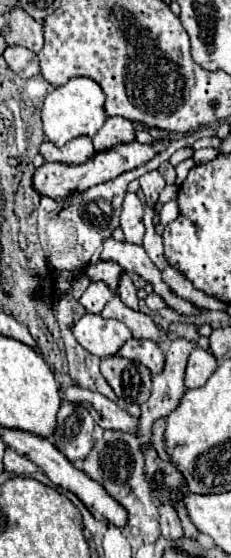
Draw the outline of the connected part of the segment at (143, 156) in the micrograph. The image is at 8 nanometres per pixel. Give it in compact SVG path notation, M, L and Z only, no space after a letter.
M134 140L134 142L128 142L128 144L116 144L116 146L112 146L110 150L104 150L104 152L96 152L96 156L88 158L82 164L60 164L60 162L44 164L44 166L36 168L34 188L44 196L60 200L60 198L70 196L72 192L84 192L84 190L88 190L96 184L108 182L108 180L112 180L112 178L116 178L116 176L120 176L128 170L144 166L158 152L166 150L166 146L168 146L168 140L158 140L158 142L152 142L152 144L140 144L140 142Z

